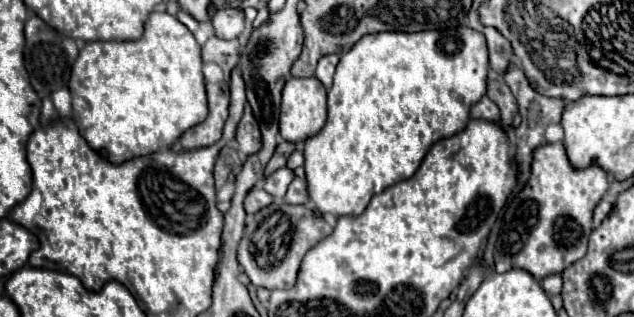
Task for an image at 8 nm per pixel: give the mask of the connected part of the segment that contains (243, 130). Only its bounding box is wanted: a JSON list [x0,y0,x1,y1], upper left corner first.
[236,105,262,155]

